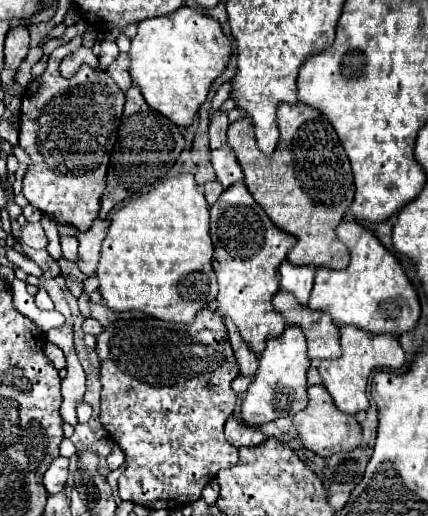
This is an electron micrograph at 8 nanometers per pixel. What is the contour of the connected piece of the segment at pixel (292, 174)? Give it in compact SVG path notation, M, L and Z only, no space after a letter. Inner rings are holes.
M301 103L279 105L277 127L281 137L271 157L265 157L257 149L249 119L239 119L229 125L227 145L243 169L245 185L253 199L263 207L275 227L297 237L297 245L289 251L287 261L293 265L341 271L349 265L349 251L335 239L335 227L343 221L355 193L349 159L329 121L311 107Z

